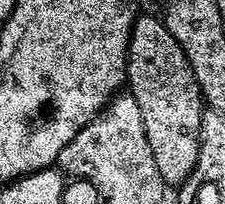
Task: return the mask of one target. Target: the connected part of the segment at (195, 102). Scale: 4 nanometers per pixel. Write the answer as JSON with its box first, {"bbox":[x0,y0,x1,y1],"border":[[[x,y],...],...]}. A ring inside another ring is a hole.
{"bbox":[128,16,202,186],"border":[[[161,16],[134,18],[128,54],[128,89],[144,115],[146,134],[154,148],[158,166],[167,186],[185,186],[195,173],[202,142],[202,88],[184,47],[172,35],[169,24]]]}

